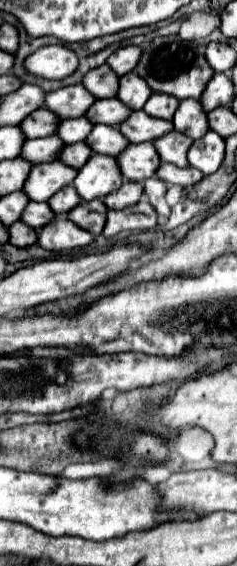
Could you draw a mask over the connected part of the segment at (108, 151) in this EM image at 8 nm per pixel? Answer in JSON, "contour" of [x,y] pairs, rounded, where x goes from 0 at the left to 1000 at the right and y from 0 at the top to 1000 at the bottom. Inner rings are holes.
{"contour":[[[397,221],[380,239],[354,246],[354,253],[397,267],[430,274],[473,274],[489,277],[540,253],[532,246],[498,235],[489,224],[464,221]]]}

